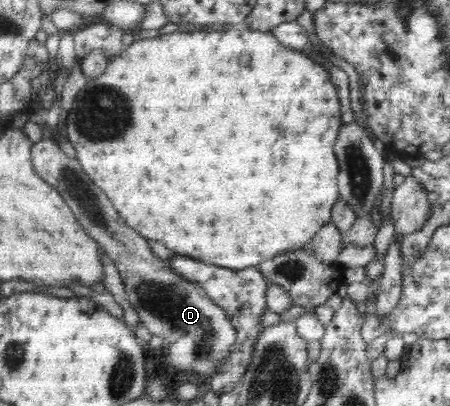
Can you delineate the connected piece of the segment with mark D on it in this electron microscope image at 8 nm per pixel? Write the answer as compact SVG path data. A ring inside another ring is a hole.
M46 135L33 143L30 159L34 171L53 188L57 188L85 232L98 242L106 257L117 267L127 300L133 310L139 313L142 325L152 335L161 336L165 348L173 346L178 338L192 338L193 346L196 346L196 361L191 368L201 376L212 377L218 364L226 359L236 343L236 330L229 322L227 313L209 298L203 287L175 274L161 258L157 260L147 238L143 238L119 218L105 192L95 188L81 163L69 158L53 138Z

